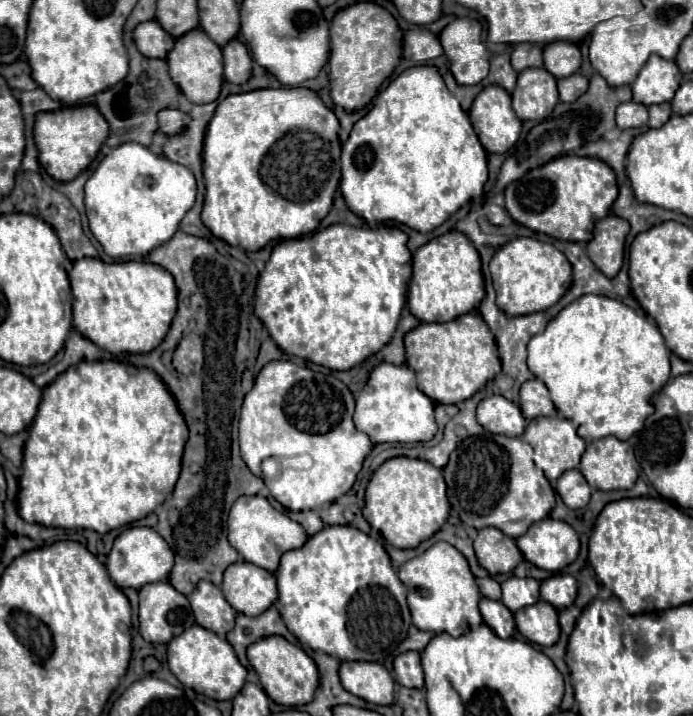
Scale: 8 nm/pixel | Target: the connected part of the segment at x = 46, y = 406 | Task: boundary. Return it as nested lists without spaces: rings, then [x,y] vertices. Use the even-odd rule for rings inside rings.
[[[82,361],[78,365],[72,365],[62,373],[52,385],[44,389],[42,403],[38,407],[38,415],[30,427],[30,437],[24,445],[24,465],[22,465],[22,477],[20,477],[20,493],[18,493],[18,513],[28,523],[38,523],[44,527],[60,527],[60,529],[90,529],[96,533],[108,533],[112,529],[124,527],[128,523],[134,523],[138,519],[144,519],[148,513],[152,513],[158,505],[164,503],[164,499],[172,493],[178,475],[180,475],[180,463],[182,463],[182,451],[186,445],[186,421],[176,407],[174,397],[168,393],[162,379],[146,369],[146,367],[134,367],[128,363],[118,361]]]

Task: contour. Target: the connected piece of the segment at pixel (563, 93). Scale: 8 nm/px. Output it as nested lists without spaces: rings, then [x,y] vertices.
[[[574,73],[570,77],[558,79],[558,91],[560,91],[560,99],[564,103],[574,103],[580,95],[584,95],[588,91],[588,79],[580,73]]]

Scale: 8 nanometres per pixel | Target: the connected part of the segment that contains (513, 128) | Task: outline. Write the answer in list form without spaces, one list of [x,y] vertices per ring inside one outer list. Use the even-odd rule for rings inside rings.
[[[490,85],[474,99],[468,115],[474,134],[488,153],[506,153],[520,137],[522,121],[512,109],[510,95]]]

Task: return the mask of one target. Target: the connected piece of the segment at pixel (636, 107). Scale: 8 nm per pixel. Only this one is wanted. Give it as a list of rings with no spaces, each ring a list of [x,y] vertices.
[[[620,103],[616,109],[618,129],[638,129],[648,121],[648,107],[642,103]]]

